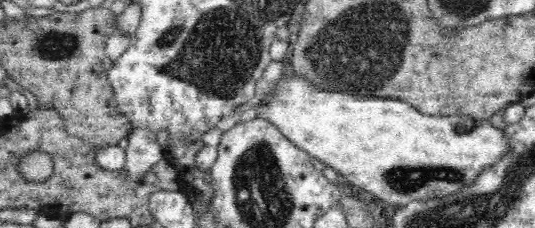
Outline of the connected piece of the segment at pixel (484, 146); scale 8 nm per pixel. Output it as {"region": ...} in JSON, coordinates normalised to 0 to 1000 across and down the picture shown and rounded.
{"region":[[[548,325],[546,338],[527,333],[514,368],[508,417],[495,439],[495,456],[484,461],[480,482],[482,513],[501,522],[548,636],[564,654],[581,693],[596,697],[607,728],[622,737],[647,807],[671,820],[671,829],[697,851],[708,877],[742,908],[753,908],[753,899],[761,899],[768,882],[798,882],[798,873],[832,864],[832,855],[843,855],[843,846],[858,838],[865,811],[884,811],[888,785],[895,772],[892,759],[903,750],[903,741],[914,741],[918,724],[925,724],[929,706],[936,706],[936,689],[948,671],[950,649],[940,570],[920,553],[914,526],[884,522],[880,504],[865,504],[864,496],[854,496],[854,504],[798,504],[783,496],[781,478],[776,478],[759,443],[723,430],[677,434],[649,404],[613,404],[581,364],[574,342],[555,325]]]}

